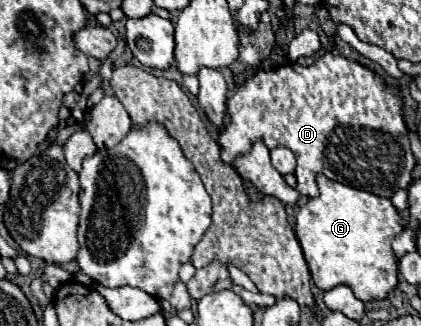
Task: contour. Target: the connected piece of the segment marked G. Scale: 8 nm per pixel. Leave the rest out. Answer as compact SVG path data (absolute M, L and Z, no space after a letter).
M318 174L316 182L320 188L320 196L300 206L300 212L296 216L296 236L302 246L314 284L324 292L332 290L334 286L346 284L352 288L354 296L362 302L386 298L398 284L398 266L390 248L396 232L402 230L402 220L398 216L398 210L392 206L388 198L380 198L370 192L356 190L352 186L344 186L340 182L326 178L324 174Z

